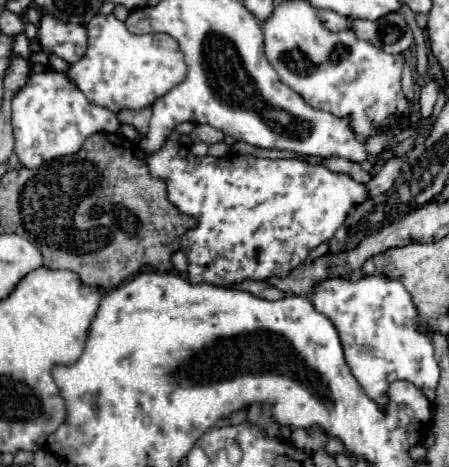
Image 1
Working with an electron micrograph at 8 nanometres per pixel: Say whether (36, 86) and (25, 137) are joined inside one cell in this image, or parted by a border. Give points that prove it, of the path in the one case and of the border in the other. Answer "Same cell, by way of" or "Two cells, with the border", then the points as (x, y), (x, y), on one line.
Same cell, by way of (30, 112)

